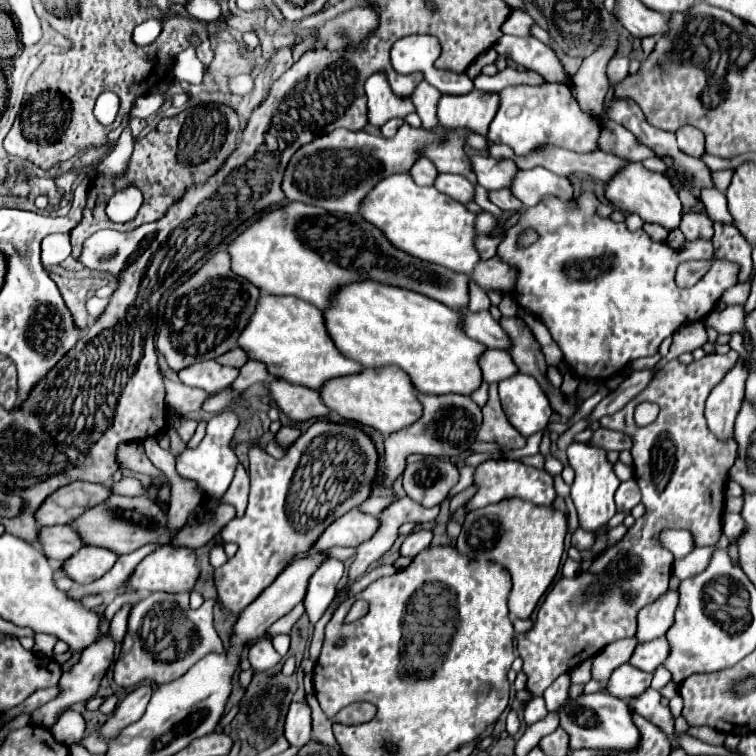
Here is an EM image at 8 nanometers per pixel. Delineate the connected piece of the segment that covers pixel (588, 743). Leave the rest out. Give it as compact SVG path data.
M560 675L546 691L544 701L548 711L562 709L560 725L570 735L572 749L616 749L616 751L636 751L640 745L640 731L632 721L632 713L624 699L612 697L610 693L592 693L580 695L576 701L568 701L568 675Z

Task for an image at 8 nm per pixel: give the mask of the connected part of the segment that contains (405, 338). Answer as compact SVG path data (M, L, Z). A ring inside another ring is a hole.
M362 281L340 289L332 301L332 309L324 311L324 319L336 347L340 347L348 359L370 369L396 365L410 375L420 393L458 393L470 397L482 385L478 359L488 347L470 339L462 329L464 321L460 313L440 301L406 289Z

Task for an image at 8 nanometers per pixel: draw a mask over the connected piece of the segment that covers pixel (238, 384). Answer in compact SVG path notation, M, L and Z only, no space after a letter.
M248 359L248 363L240 369L240 375L238 379L234 381L234 389L238 391L244 391L246 387L250 387L252 383L258 383L258 381L266 381L268 379L268 369L262 361L256 361L256 359Z

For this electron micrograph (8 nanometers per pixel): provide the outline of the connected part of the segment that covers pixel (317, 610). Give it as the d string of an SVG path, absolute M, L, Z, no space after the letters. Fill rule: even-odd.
M324 559L322 565L316 569L316 573L308 581L304 607L310 615L310 621L316 623L322 613L328 609L332 599L338 593L338 581L344 575L344 563L338 559Z

